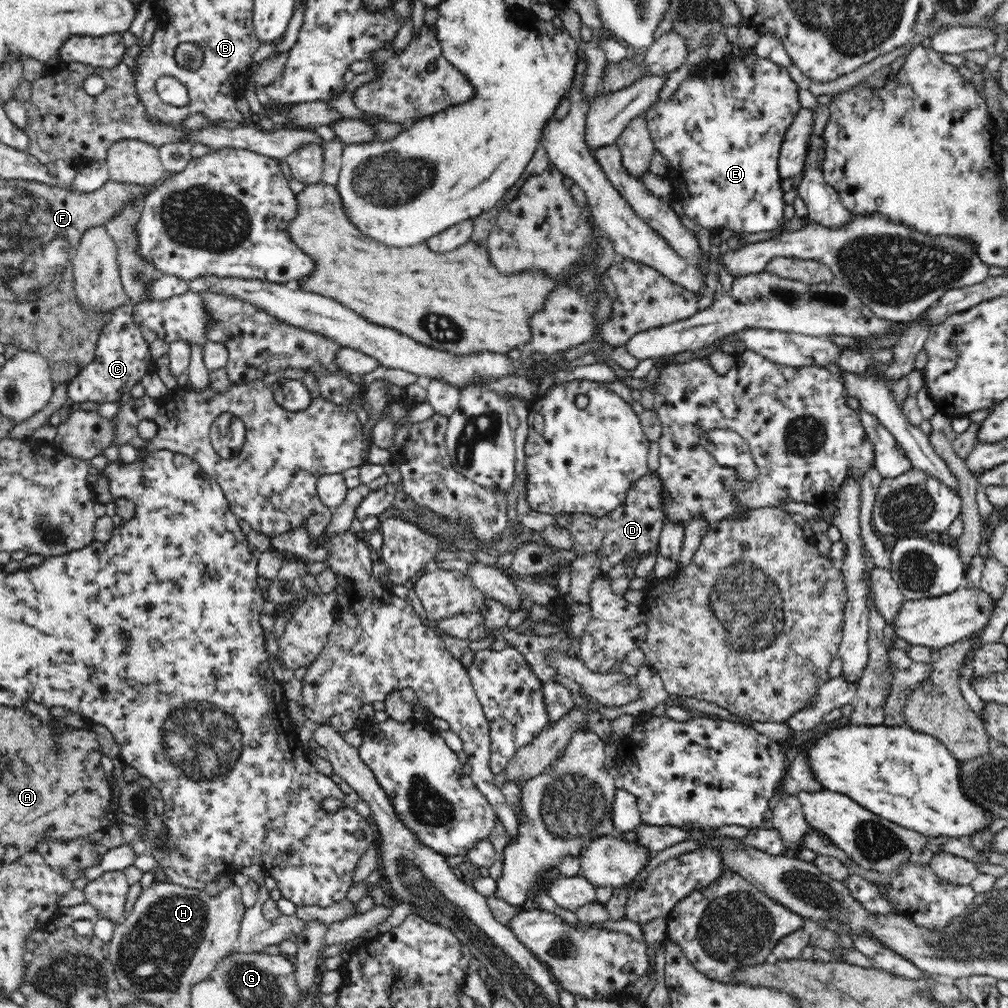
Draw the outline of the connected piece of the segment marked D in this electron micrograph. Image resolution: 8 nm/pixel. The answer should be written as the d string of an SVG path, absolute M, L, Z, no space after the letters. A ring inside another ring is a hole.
M649 470L644 477L636 480L630 486L624 504L618 506L612 512L608 512L606 516L598 518L591 514L572 513L571 526L568 528L573 537L570 550L576 553L575 558L588 553L598 553L600 569L604 573L608 573L612 567L623 561L628 554L634 556L633 560L628 562L628 565L635 566L641 554L656 548L659 543L659 537L665 524L664 503L665 496L663 496L663 488L658 472Z

